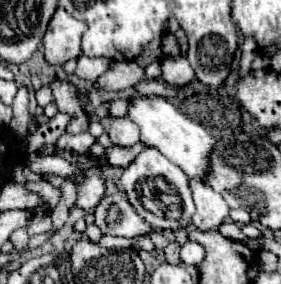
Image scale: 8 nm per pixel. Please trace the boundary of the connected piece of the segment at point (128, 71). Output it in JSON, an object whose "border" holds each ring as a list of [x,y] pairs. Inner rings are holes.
{"border":[[[120,61],[114,65],[114,69],[108,69],[104,75],[100,75],[94,81],[94,89],[104,91],[120,91],[138,85],[144,81],[144,67],[140,67],[134,61]]]}

